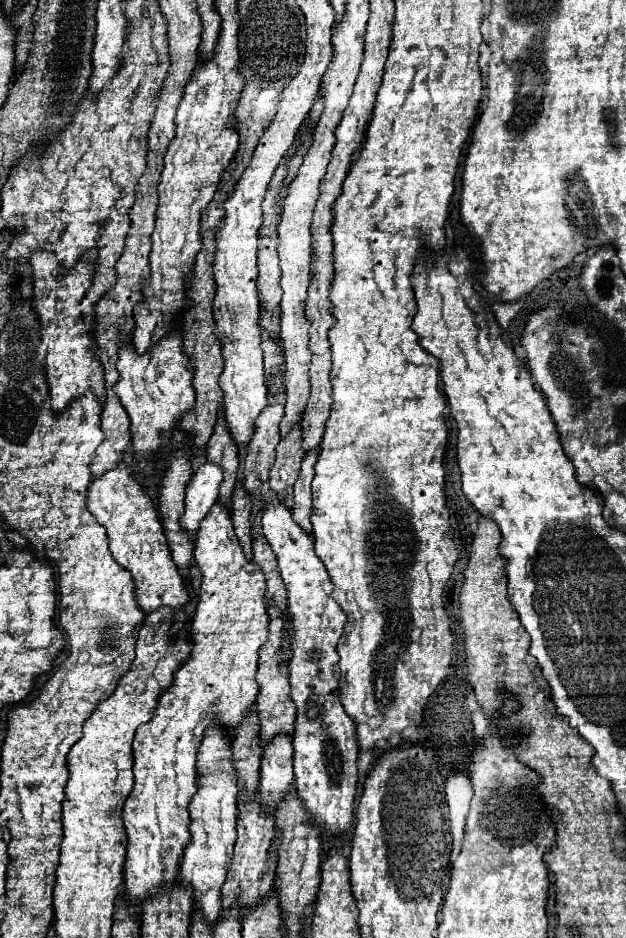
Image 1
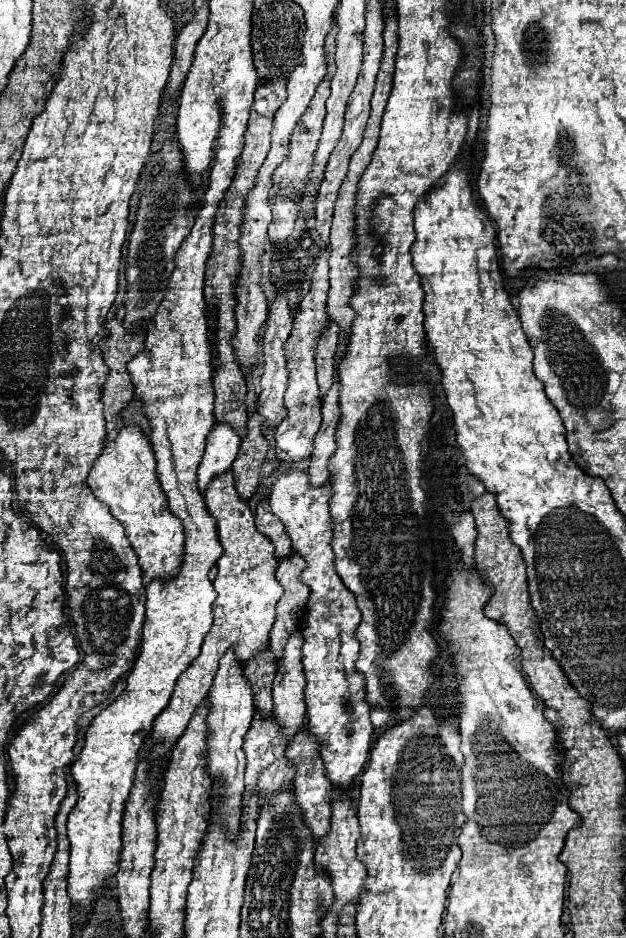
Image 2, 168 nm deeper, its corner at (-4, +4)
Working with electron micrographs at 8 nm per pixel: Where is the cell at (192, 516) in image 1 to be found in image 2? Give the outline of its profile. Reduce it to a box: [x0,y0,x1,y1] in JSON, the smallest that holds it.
[197,422,241,492]

